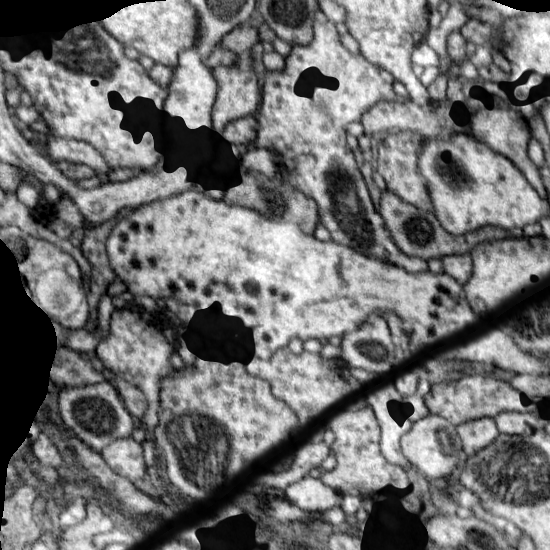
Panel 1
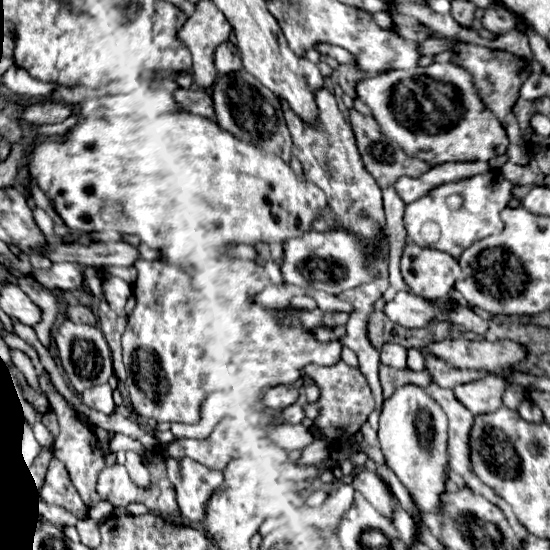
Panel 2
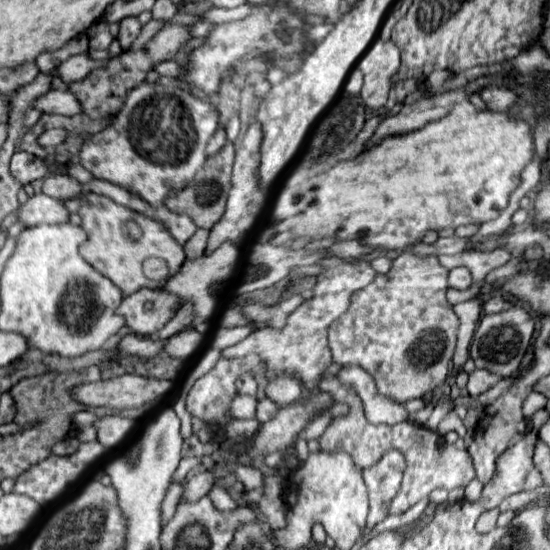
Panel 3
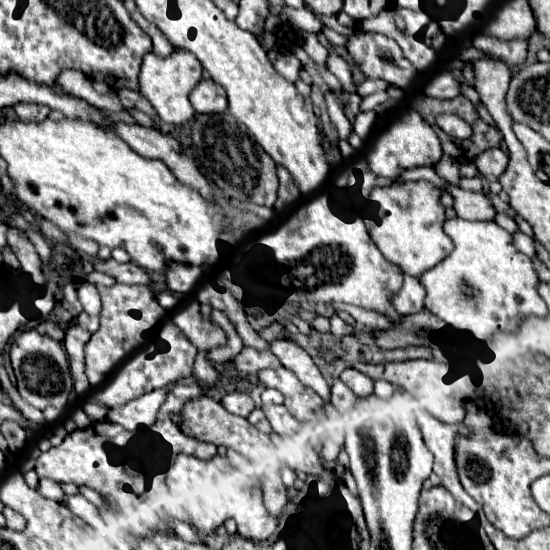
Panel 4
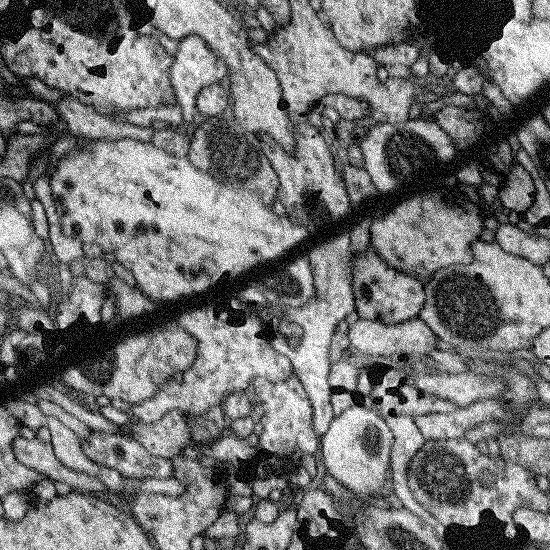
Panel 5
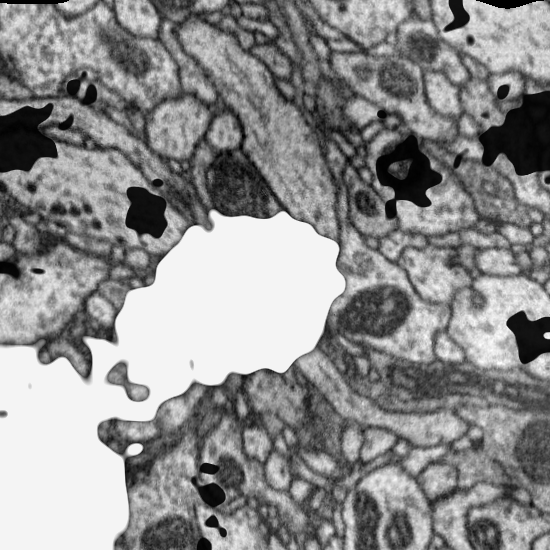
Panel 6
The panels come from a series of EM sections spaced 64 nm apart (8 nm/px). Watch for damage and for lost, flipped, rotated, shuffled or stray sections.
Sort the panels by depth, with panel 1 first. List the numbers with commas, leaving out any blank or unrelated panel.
1, 5, 2, 3, 4, 6

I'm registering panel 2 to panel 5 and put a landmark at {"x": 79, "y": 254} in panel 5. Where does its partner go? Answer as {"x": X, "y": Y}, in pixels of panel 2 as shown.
{"x": 95, "y": 240}

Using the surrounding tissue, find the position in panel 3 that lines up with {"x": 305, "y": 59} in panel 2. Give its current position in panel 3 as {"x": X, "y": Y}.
{"x": 279, "y": 86}

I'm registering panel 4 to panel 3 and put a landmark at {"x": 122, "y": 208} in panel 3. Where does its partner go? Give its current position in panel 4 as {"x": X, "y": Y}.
{"x": 411, "y": 187}

